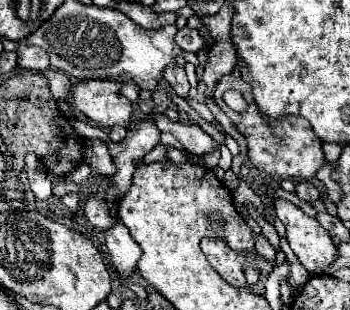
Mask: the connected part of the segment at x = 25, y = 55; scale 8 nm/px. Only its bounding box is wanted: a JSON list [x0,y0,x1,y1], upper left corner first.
[16,42,50,72]

